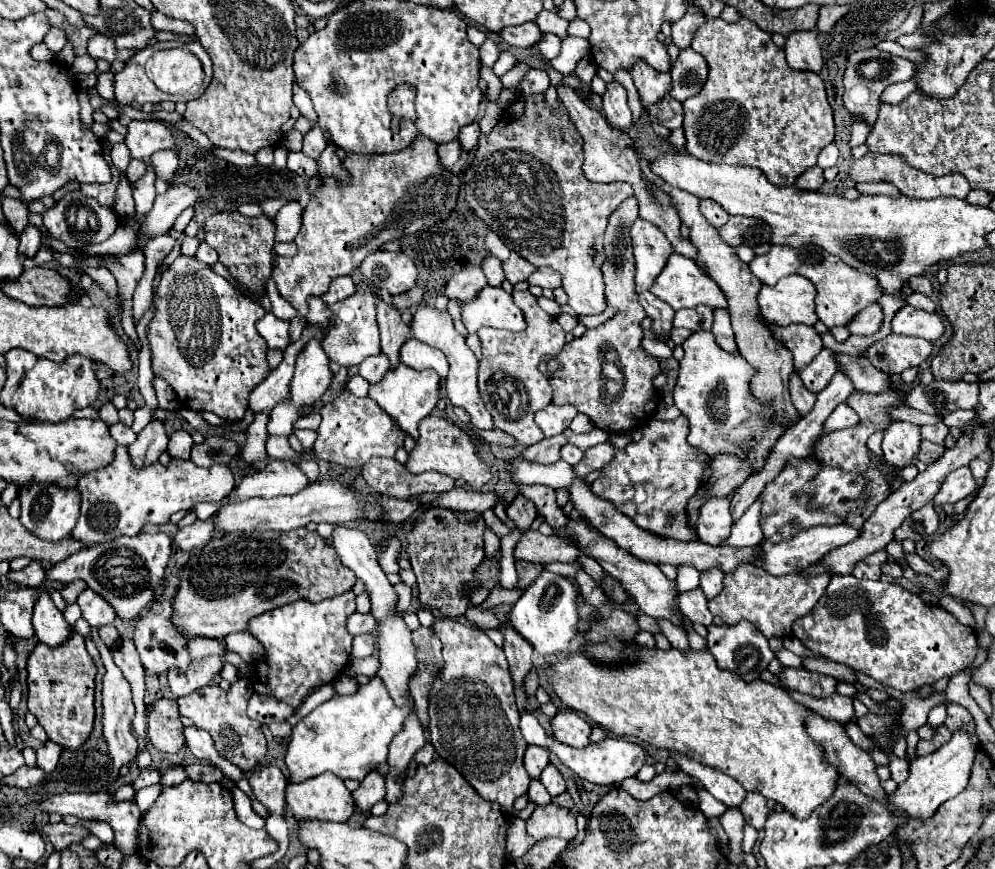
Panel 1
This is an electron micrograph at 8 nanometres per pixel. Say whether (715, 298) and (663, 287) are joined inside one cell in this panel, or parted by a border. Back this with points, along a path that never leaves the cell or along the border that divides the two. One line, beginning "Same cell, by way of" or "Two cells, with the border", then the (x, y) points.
Same cell, by way of (689, 297), (670, 290)

